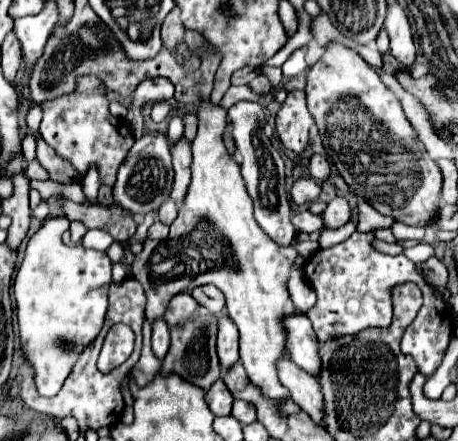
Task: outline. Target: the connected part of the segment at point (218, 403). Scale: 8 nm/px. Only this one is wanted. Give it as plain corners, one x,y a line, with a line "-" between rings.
217,380
209,390
207,390
207,396
205,396
211,412
215,416
229,416
231,414
231,406
233,406
233,394
229,392
229,388
225,388
225,382
223,380

